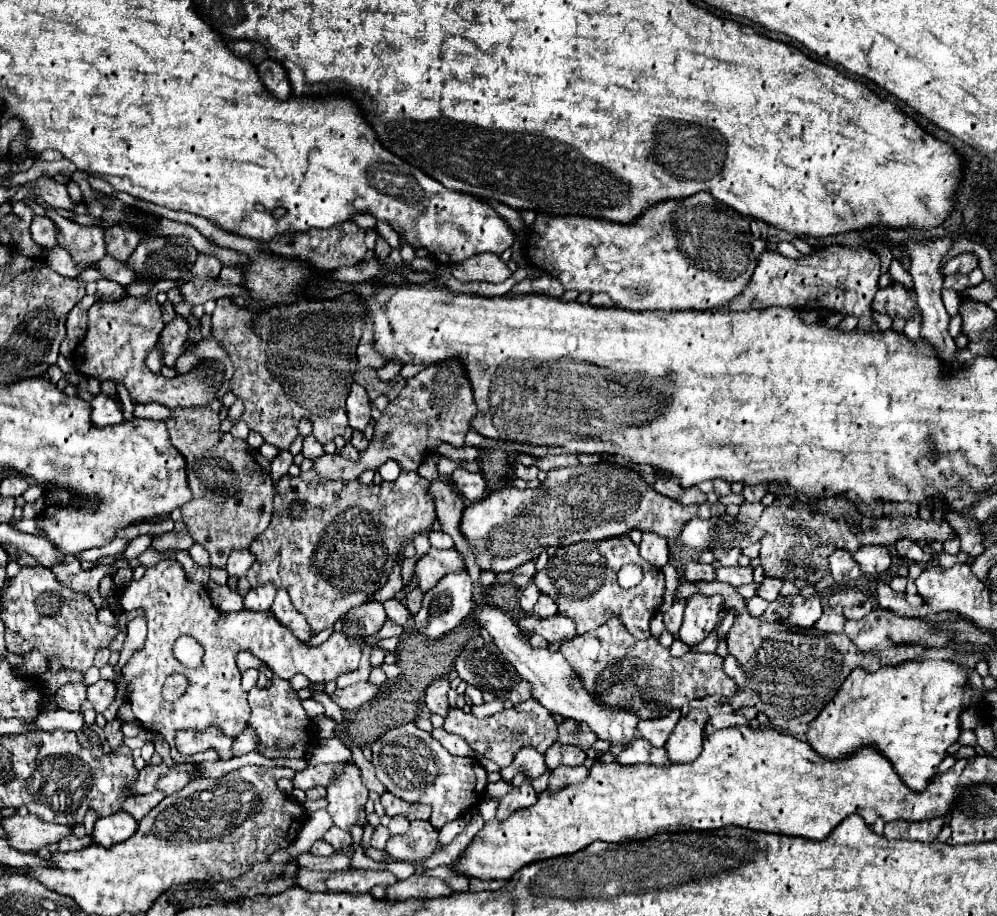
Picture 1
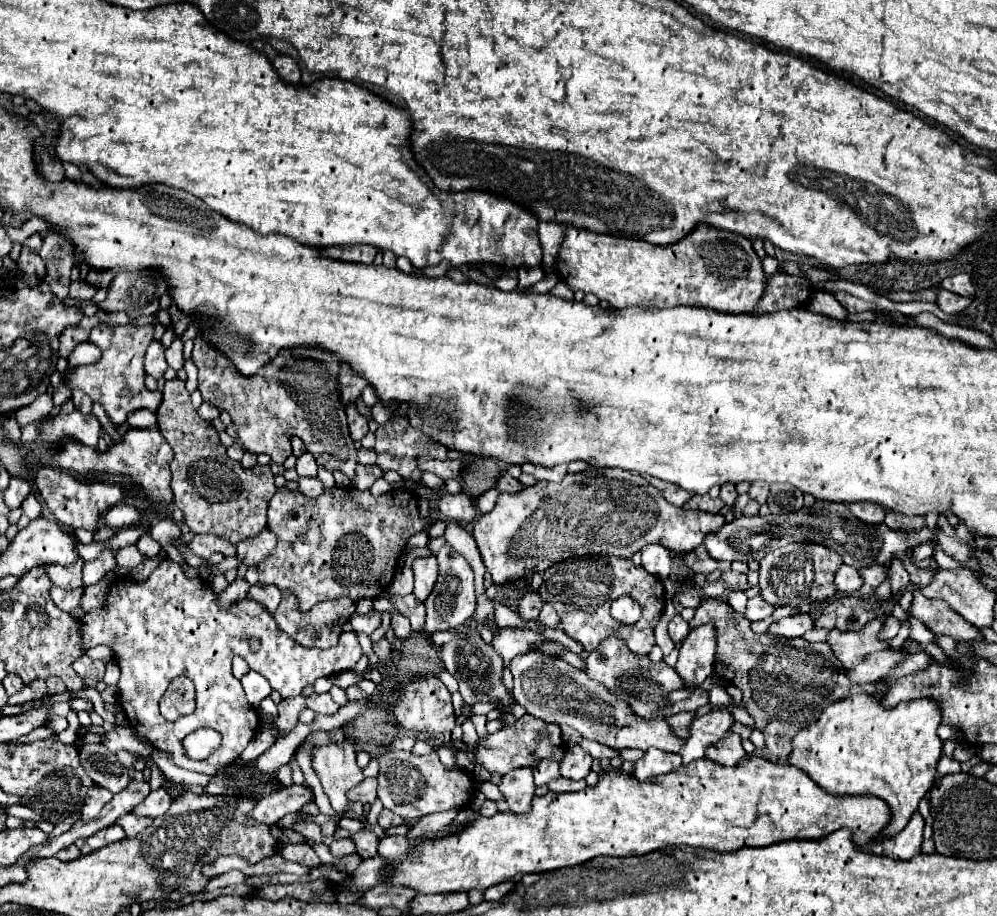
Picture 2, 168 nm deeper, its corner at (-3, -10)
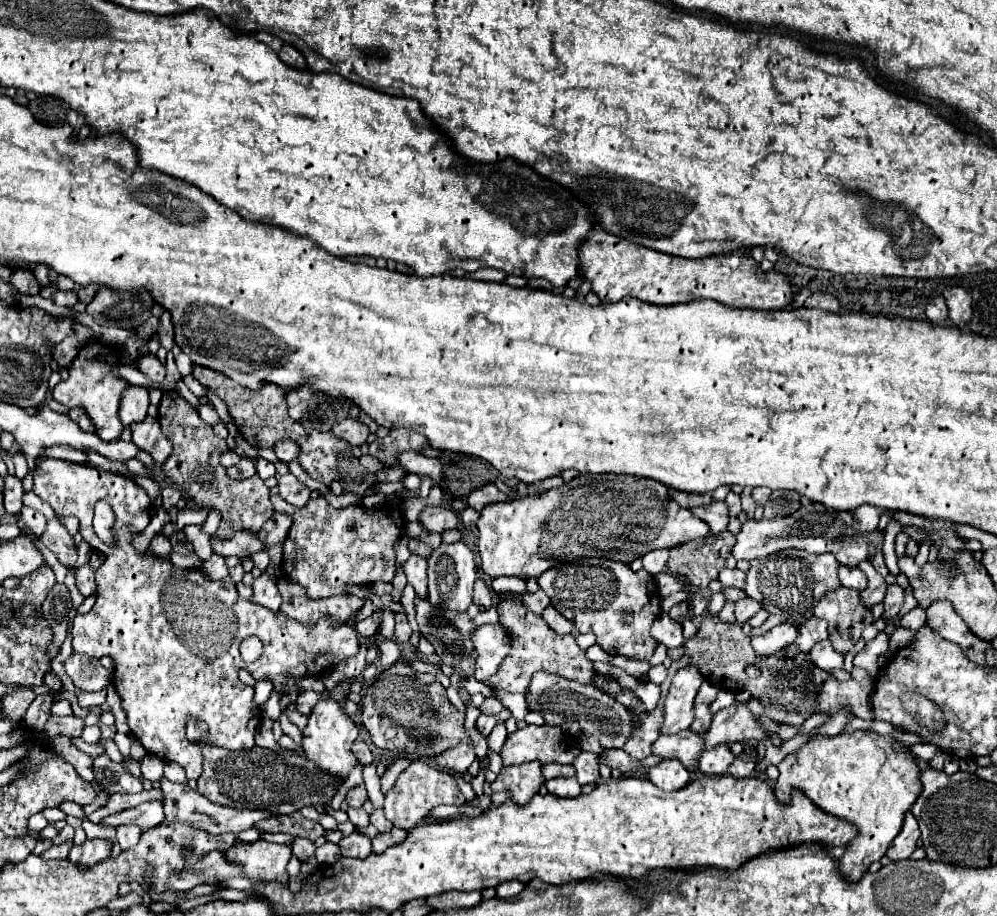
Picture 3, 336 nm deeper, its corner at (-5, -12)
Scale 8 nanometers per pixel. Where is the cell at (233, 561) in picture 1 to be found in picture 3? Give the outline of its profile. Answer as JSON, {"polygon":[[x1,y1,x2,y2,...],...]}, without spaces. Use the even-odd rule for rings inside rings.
{"polygon":[[273,514,267,524,259,530,259,540,265,544,265,548,271,548,271,546,277,546,277,544,283,544,285,542,285,536,291,528,291,516,287,514]]}

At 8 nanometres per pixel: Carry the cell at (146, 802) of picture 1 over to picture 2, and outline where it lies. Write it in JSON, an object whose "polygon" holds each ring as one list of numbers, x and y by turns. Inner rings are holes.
{"polygon":[[125,814,123,818,119,818,119,826,125,830,125,834,127,834,127,838,135,838,139,832,143,832,147,826,151,826,151,818,139,818,139,816,135,816,135,814]]}

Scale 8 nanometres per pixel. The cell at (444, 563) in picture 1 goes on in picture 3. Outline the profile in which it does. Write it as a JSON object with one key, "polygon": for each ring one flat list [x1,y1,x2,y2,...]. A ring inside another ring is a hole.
{"polygon":[[411,556,405,564,403,564,407,582,415,588,415,594,419,598,427,598,427,560,421,556]]}

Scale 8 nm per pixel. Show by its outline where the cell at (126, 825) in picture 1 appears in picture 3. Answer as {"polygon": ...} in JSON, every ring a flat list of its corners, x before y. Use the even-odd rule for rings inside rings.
{"polygon":[[87,840,83,846,73,846,69,852,69,860,83,866,93,866,111,856,109,840]]}

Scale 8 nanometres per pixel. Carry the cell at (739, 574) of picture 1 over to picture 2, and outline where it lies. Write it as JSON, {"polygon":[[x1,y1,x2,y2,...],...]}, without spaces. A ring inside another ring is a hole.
{"polygon":[[723,570,723,582,725,582,727,586,731,586,731,584,741,584,741,586,745,586,745,584,747,584,747,574,733,572,733,570]]}

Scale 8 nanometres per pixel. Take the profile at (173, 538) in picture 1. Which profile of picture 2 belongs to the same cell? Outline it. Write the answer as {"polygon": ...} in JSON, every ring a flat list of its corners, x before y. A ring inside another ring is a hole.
{"polygon":[[197,534,189,544,187,544,197,556,201,558,209,558,211,554,219,552,223,556,235,556,237,554,237,546,219,538,219,536,211,536,211,534]]}

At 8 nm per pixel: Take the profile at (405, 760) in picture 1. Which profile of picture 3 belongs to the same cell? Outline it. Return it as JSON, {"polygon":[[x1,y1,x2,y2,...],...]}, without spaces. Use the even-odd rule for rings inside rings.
{"polygon":[[413,760,411,766,399,774,393,788,385,794,383,810,385,810,387,820,393,826,403,828,403,830,411,830,417,824,421,824,423,818,439,804,461,806,461,804,465,804,465,796,459,792,459,788,455,786,455,780,451,778,449,772,439,770,435,764,431,764,427,760]]}

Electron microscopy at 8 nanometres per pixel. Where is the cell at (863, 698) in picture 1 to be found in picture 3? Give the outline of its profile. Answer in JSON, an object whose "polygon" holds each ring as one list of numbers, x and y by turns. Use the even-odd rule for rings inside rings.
{"polygon":[[855,730,837,736,811,736,799,750,787,754,777,768,781,774,775,782,775,792,781,802,789,802,791,788,799,788,819,808,859,828,857,840,849,842,845,856,839,860,841,874,851,880,861,878,871,862,885,856,891,840,901,830,905,812,911,810,913,800,921,794,917,756,893,734,879,736,877,732]]}

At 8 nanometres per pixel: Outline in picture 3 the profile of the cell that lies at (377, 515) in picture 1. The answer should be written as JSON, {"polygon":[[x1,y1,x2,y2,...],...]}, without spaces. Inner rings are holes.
{"polygon":[[271,496,271,502,277,512,293,516,291,530,283,542,281,570,287,580,301,584,311,600,347,594,347,586,371,586,393,580,397,570,393,544,405,528,405,518,397,504,383,502,373,508,361,504,333,508,323,496,309,500,305,508,293,508,281,496]]}

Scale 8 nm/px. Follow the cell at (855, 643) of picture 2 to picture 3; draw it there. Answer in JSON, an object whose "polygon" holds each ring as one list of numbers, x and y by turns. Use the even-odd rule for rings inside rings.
{"polygon":[[823,640,819,644,813,646,813,650,809,652,811,656,811,662,823,670,839,670,843,668,843,662,845,662,845,656,841,656,839,652,835,652,835,648,831,646,829,640]]}

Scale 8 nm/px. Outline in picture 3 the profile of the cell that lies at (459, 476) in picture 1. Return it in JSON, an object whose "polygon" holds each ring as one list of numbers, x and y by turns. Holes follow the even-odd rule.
{"polygon":[[427,506,421,514,419,520,423,522,425,530,429,532,439,532,443,534,445,530,451,530,457,526,459,518,451,508,443,508,443,506]]}

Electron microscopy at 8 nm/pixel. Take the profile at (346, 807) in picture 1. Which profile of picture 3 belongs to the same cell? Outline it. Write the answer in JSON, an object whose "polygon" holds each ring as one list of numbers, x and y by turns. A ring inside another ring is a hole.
{"polygon":[[325,700,319,702,311,716,309,716,309,724,303,730,303,750,307,754,307,758,311,762,315,762,315,766,323,772,327,772,329,776,337,778,339,782,345,782,349,772,359,764,355,754,351,752,353,742,357,740,357,726,355,722,343,712,343,708,335,702,335,700]]}

